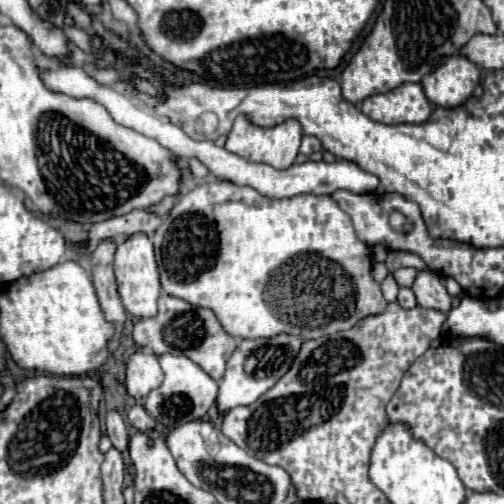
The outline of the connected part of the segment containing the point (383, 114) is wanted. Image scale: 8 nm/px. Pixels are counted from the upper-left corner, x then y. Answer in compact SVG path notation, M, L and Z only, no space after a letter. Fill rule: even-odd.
M402 84L390 92L366 98L360 110L382 124L422 124L430 118L432 106L422 92L422 84Z

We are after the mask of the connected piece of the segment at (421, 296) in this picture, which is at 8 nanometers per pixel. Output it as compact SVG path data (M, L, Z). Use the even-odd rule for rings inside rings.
M428 270L418 272L418 276L412 284L412 292L416 294L418 304L424 308L434 308L434 310L442 310L442 312L448 312L452 308L452 298L448 296L438 274L434 274L434 272L428 272Z

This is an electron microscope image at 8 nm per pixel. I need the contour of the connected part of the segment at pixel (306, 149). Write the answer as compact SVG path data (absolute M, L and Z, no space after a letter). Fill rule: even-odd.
M302 136L302 146L300 146L302 154L310 156L312 152L318 152L318 150L322 150L322 144L316 136Z

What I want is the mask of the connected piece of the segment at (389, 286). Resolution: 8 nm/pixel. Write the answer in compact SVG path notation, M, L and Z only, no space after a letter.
M386 276L386 280L382 282L382 294L384 294L384 300L386 300L386 302L394 302L394 300L396 300L396 294L398 294L398 286L396 286L394 278Z

